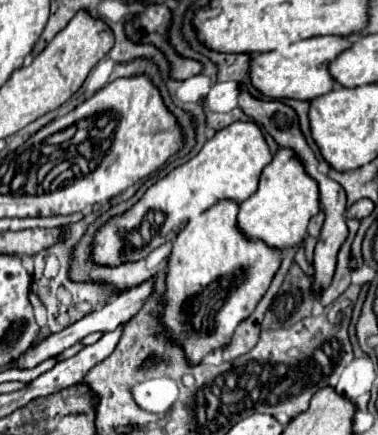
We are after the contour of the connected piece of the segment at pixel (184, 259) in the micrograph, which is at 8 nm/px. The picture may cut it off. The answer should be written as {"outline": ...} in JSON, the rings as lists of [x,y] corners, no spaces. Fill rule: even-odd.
{"outline":[[[220,200],[198,218],[190,220],[176,236],[172,254],[168,260],[168,278],[166,278],[166,296],[164,296],[164,314],[162,324],[170,332],[170,340],[180,344],[186,350],[186,356],[192,364],[202,362],[202,358],[228,344],[236,326],[252,314],[256,304],[266,294],[274,274],[282,264],[282,250],[268,246],[262,240],[250,240],[236,222],[238,202]]]}

